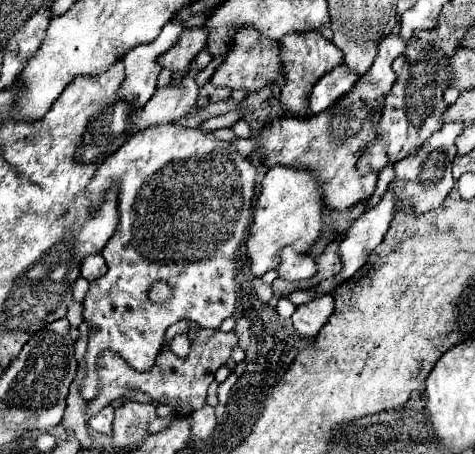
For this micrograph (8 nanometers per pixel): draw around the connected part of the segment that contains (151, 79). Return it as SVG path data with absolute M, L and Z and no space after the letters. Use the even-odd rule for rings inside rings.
M173 18L163 26L161 34L153 42L135 46L121 58L125 66L125 80L123 80L123 90L119 92L119 98L127 98L137 106L143 106L147 98L151 98L157 84L157 76L163 70L157 64L157 58L179 40L183 30L185 30L185 24Z

